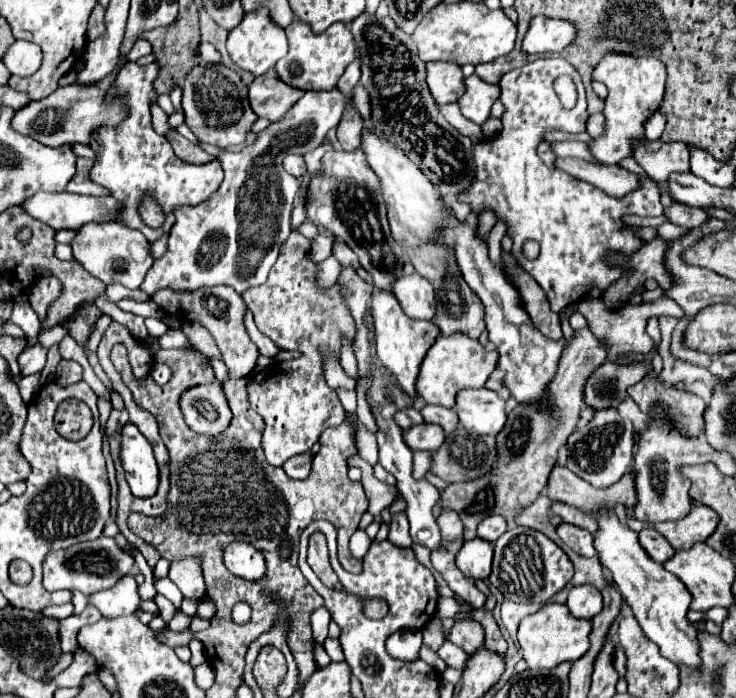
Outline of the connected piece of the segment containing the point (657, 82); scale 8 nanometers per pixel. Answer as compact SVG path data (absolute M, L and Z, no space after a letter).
M613 53L605 55L605 59L595 69L595 81L601 81L609 89L605 107L601 111L605 115L605 131L601 137L591 139L587 145L597 161L615 165L631 155L631 143L645 137L643 123L651 117L651 113L659 109L665 91L665 79L665 65L655 57L629 57Z

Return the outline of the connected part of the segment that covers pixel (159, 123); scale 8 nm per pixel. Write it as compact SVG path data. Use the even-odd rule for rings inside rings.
M153 103L151 117L153 117L153 129L155 129L159 135L165 135L167 131L171 131L171 127L167 125L167 113L165 113L157 103Z

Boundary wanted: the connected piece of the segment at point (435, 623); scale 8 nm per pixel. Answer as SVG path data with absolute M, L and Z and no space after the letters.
M433 617L433 621L429 621L429 625L425 625L425 629L423 629L423 643L435 651L443 641L445 641L443 623L439 617Z

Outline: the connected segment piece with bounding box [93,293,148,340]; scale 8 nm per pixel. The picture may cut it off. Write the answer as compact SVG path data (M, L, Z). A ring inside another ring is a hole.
M105 293L99 295L99 297L95 297L93 303L103 311L102 313L110 315L113 321L125 325L136 338L141 340L147 338L148 332L143 317L119 309L116 304L108 301Z

